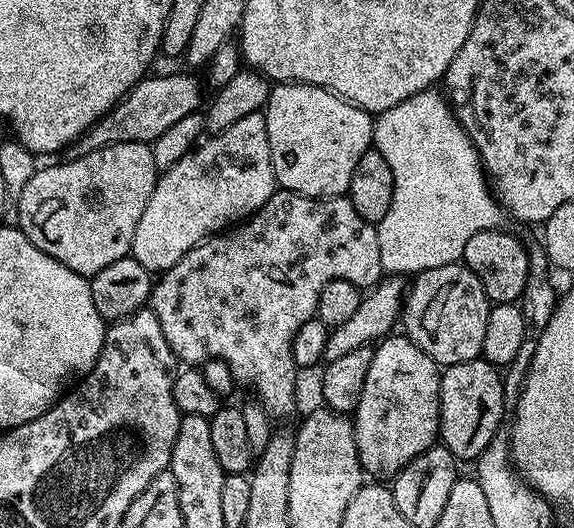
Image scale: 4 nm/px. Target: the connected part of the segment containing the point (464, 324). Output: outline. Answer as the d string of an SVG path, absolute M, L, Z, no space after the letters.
M462 262L457 263L457 269L453 269L455 277L461 277L455 287L451 289L449 297L445 299L445 305L441 307L439 315L435 317L433 325L429 325L427 331L423 331L419 337L423 341L416 341L416 345L437 364L444 368L452 367L465 361L473 361L480 358L485 345L485 325L489 325L489 313L493 306L488 299L485 289L481 289L481 281Z

